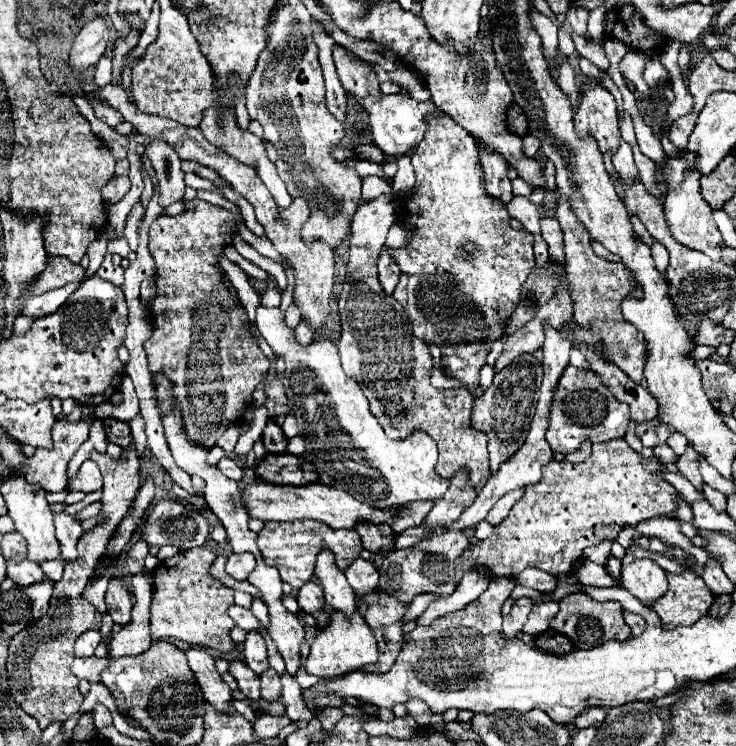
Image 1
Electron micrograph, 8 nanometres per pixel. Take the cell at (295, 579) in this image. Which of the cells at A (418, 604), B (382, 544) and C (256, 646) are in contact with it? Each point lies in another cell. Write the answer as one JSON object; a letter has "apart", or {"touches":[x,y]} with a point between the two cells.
{"A":"apart","B":{"touches":[358,536]},"C":"apart"}

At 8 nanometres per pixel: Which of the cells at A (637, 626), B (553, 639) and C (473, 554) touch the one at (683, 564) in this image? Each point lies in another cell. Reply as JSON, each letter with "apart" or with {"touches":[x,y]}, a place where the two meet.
{"A":"apart","B":"apart","C":{"touches":[653,517]}}

